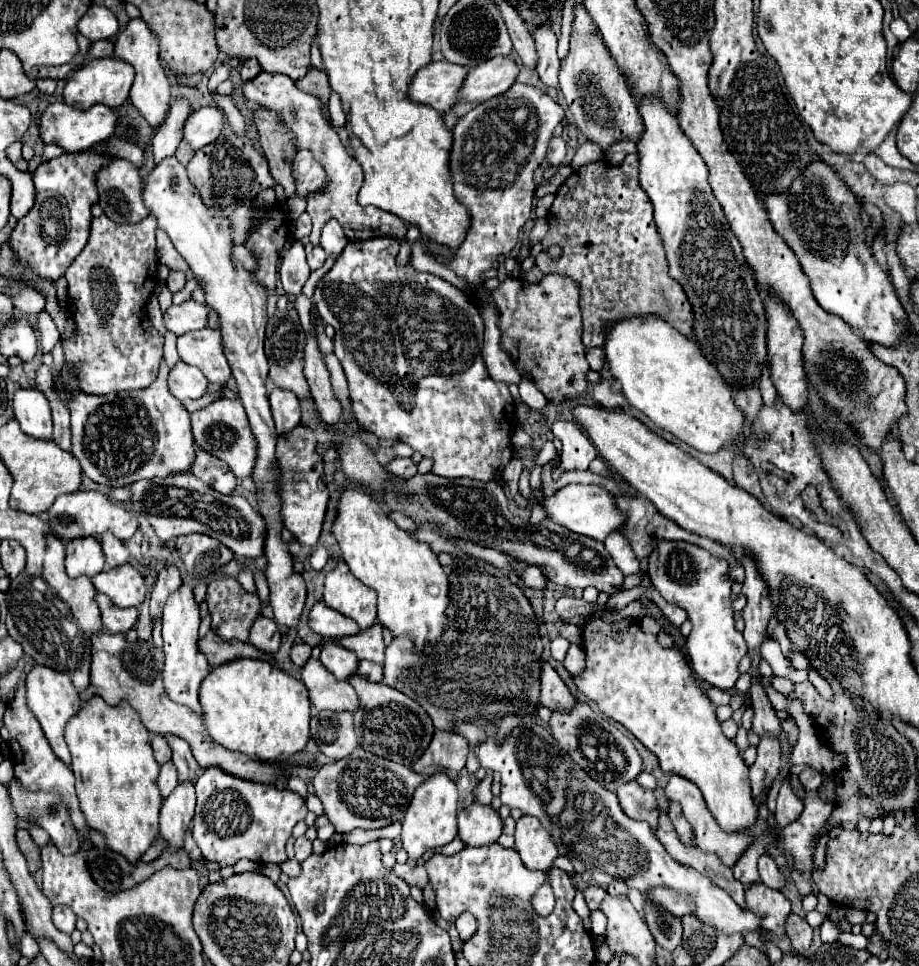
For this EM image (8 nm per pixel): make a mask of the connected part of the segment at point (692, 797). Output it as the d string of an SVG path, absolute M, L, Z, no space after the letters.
M673 775L669 779L669 783L665 785L665 795L669 801L675 801L681 805L683 809L683 815L685 819L693 825L693 831L695 831L695 843L701 851L711 851L711 853L717 853L721 857L721 861L729 867L735 865L735 861L741 857L741 853L749 847L749 843L753 841L753 835L751 833L725 833L721 831L721 827L717 825L717 821L713 819L711 811L707 809L705 801L703 801L703 795L701 791L695 787L695 783L683 779L681 775Z

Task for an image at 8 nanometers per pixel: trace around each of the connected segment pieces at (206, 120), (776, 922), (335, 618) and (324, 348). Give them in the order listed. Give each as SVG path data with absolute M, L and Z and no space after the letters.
M201 107L191 113L183 127L183 141L189 143L193 151L213 143L223 129L223 113L217 107Z
M753 883L745 889L745 903L747 909L765 917L763 927L767 931L773 931L775 935L785 933L783 925L791 913L791 901L783 895L783 891L765 887L761 883Z
M315 603L309 613L309 627L321 637L345 637L357 635L357 623L337 611L329 609L325 603Z
M317 313L317 317L319 317L319 325L318 325L318 343L321 349L321 353L325 353L325 355L329 355L329 353L333 353L333 341L331 339L327 339L325 335L325 324L321 319L320 315Z

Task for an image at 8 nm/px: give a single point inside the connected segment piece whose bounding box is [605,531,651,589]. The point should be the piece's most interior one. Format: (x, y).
(616, 544)

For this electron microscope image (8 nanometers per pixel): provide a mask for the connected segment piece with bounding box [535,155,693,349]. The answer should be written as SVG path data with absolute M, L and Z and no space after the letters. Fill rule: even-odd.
M627 155L621 167L609 165L607 161L597 161L581 167L571 173L571 177L557 189L555 201L547 215L549 233L541 241L541 253L537 257L537 267L545 275L567 275L575 279L581 291L581 313L583 313L583 343L587 349L603 347L603 321L615 321L629 315L657 313L669 325L673 325L685 337L693 337L693 313L691 305L683 293L683 287L673 281L667 273L669 265L665 259L665 251L661 247L661 239L653 221L653 207L649 197L639 185L639 159L637 155ZM559 245L561 257L551 259L547 249Z

